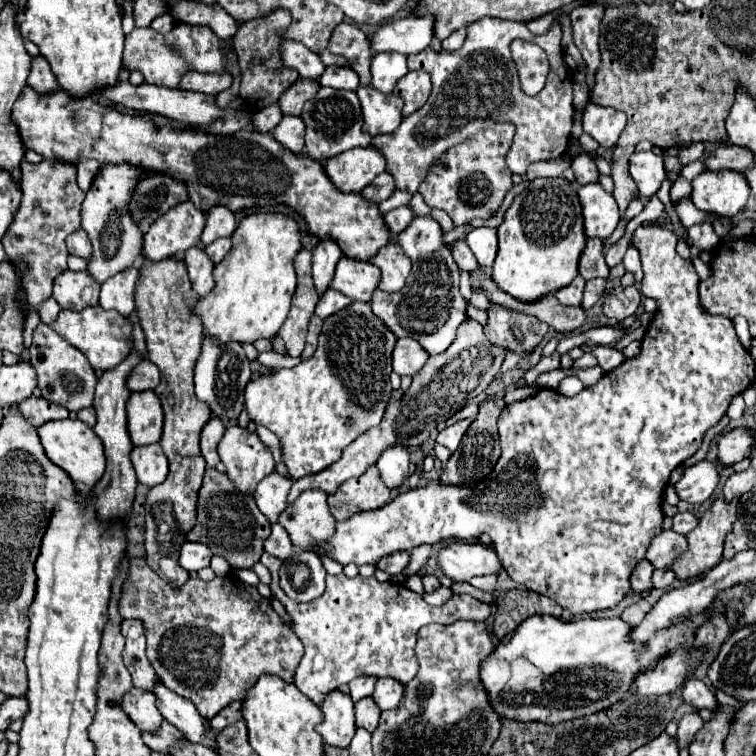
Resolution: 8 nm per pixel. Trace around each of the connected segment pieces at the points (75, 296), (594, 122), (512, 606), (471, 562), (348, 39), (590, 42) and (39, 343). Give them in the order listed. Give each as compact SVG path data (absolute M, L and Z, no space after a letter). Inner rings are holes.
M66 270L54 280L54 298L58 300L60 308L70 310L84 310L86 306L98 304L100 286L84 272Z
M588 102L582 122L584 132L592 136L602 148L614 148L626 126L626 116L618 116L614 108L604 108Z
M508 590L506 594L502 594L498 598L498 610L496 610L496 618L494 618L494 636L500 640L504 638L508 632L512 632L526 616L532 614L550 614L560 618L562 616L562 608L540 594L534 594L530 590Z
M480 542L448 544L438 552L438 566L448 578L456 582L466 582L472 576L498 574L502 570L494 550L482 546Z
M340 22L328 40L328 50L348 58L350 66L358 72L362 86L370 86L370 42L366 42L366 38L368 36L354 24Z
M584 4L572 10L572 36L584 62L588 64L588 72L586 72L586 76L590 76L586 78L588 88L594 86L594 72L600 64L598 28L600 28L602 14L604 14L602 4Z
M40 322L38 328L34 330L34 338L30 344L30 364L36 370L38 376L38 388L42 392L42 398L66 408L66 410L82 410L82 408L90 408L92 400L94 400L94 388L96 388L96 376L94 370L90 366L90 362L86 362L86 356L78 350L72 350L72 346L64 340L58 338L58 334L54 334L54 330L50 330L48 324Z

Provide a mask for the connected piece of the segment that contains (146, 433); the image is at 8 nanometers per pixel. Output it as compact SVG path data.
M152 390L132 392L126 402L128 434L134 446L146 446L160 440L162 434L162 406Z

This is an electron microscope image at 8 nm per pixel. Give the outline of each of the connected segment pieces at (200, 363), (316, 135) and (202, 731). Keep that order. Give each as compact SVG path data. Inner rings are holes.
M210 338L204 340L202 354L194 366L194 388L198 400L206 402L212 408L212 414L222 420L238 420L244 408L244 388L250 382L250 360L244 354L244 348L236 342L230 346L218 346Z
M320 86L318 94L304 104L300 118L306 124L306 154L312 160L324 162L336 154L342 154L356 146L370 146L370 134L362 132L362 108L356 92L334 90Z
M158 684L154 688L154 694L158 698L156 706L158 706L160 714L164 716L164 720L168 720L172 726L176 726L188 742L202 744L202 746L218 752L216 738L208 732L208 728L210 728L208 720L198 714L198 710L192 702L174 694L170 688L166 688L162 684Z

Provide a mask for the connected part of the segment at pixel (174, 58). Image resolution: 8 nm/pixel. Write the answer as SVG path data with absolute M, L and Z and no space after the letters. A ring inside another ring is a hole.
M174 24L168 34L158 34L152 28L134 28L126 36L124 46L124 64L128 70L140 70L150 84L178 88L178 82L186 70L198 72L226 72L226 56L220 50L220 38L206 26ZM178 50L178 52L168 52Z

